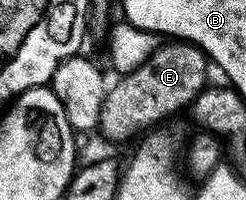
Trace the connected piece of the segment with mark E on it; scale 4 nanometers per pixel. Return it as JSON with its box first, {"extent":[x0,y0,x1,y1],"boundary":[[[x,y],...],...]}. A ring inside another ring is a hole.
{"extent":[97,42,211,142],"boundary":[[[188,42],[162,43],[160,46],[158,46],[156,50],[154,50],[153,53],[150,54],[150,56],[146,58],[145,61],[143,61],[142,64],[138,66],[138,68],[132,68],[132,70],[130,70],[129,72],[124,73],[124,75],[120,77],[121,81],[119,81],[118,84],[114,86],[114,88],[112,85],[112,87],[110,87],[108,91],[106,91],[105,101],[103,102],[103,110],[99,114],[99,122],[97,123],[97,128],[99,129],[99,132],[101,133],[101,135],[105,136],[106,139],[112,142],[129,139],[131,139],[130,141],[132,141],[134,138],[140,137],[142,133],[144,133],[146,130],[152,129],[154,126],[160,125],[162,121],[164,121],[161,120],[164,118],[164,116],[169,116],[172,114],[172,112],[179,111],[180,108],[188,109],[190,105],[192,105],[196,97],[200,95],[201,92],[206,90],[207,82],[205,82],[205,79],[207,79],[209,76],[209,68],[211,69],[210,61],[207,59],[205,53],[197,47],[197,45]]]}

